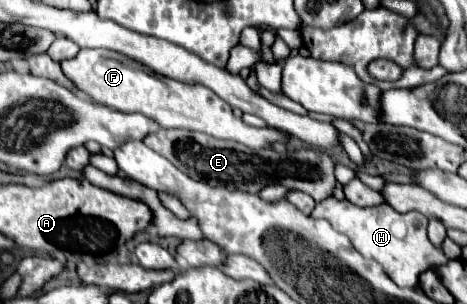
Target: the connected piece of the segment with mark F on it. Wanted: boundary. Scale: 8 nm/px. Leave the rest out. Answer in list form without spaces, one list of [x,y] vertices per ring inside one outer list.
[[[84,48],[78,56],[60,62],[60,66],[64,74],[92,100],[122,112],[140,112],[144,116],[154,118],[162,128],[196,130],[214,138],[236,140],[250,148],[270,148],[270,142],[288,142],[288,136],[280,134],[274,128],[252,128],[244,124],[232,114],[232,108],[220,96],[210,92],[210,88],[188,86],[158,76],[144,68],[144,64],[130,60],[120,52],[110,52],[104,48]]]

